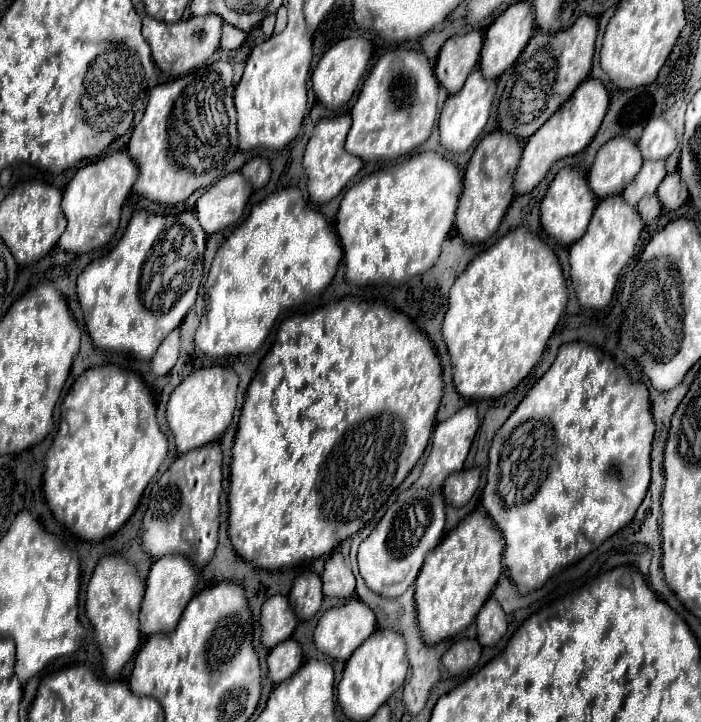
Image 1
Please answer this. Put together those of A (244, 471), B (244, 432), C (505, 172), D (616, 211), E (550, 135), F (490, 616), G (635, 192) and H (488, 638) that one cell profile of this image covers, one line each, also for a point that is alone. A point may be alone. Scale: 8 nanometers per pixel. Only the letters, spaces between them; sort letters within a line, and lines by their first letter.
A B
C
D
E
F H
G

